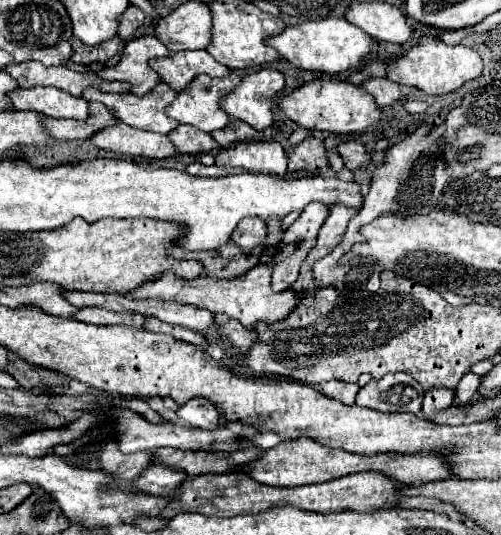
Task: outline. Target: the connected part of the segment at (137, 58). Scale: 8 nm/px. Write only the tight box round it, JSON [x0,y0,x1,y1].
[97,34,169,94]

